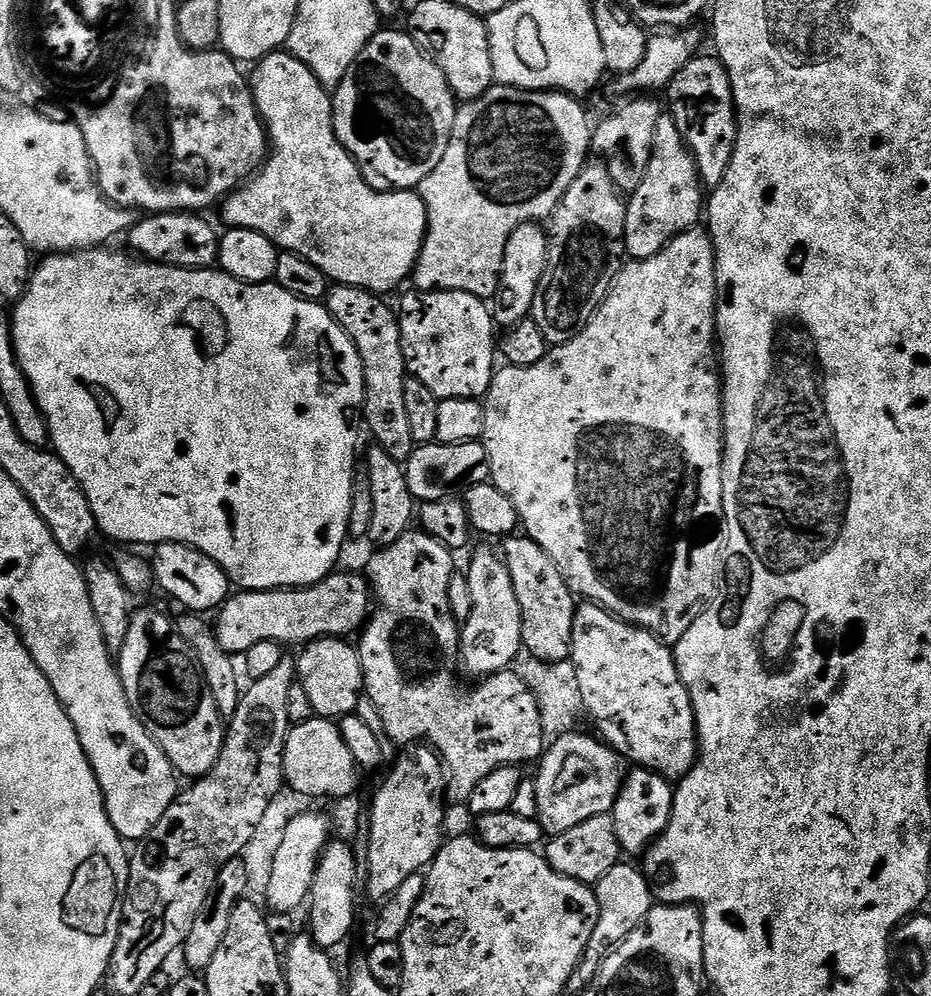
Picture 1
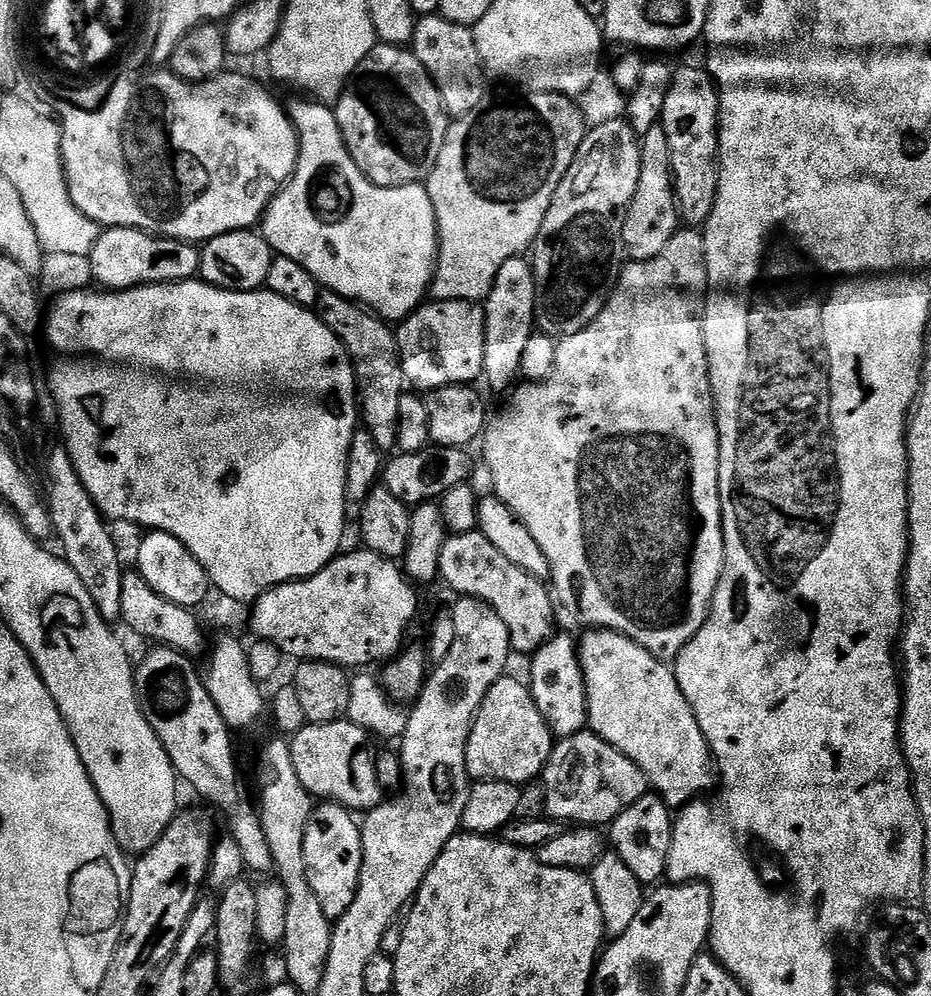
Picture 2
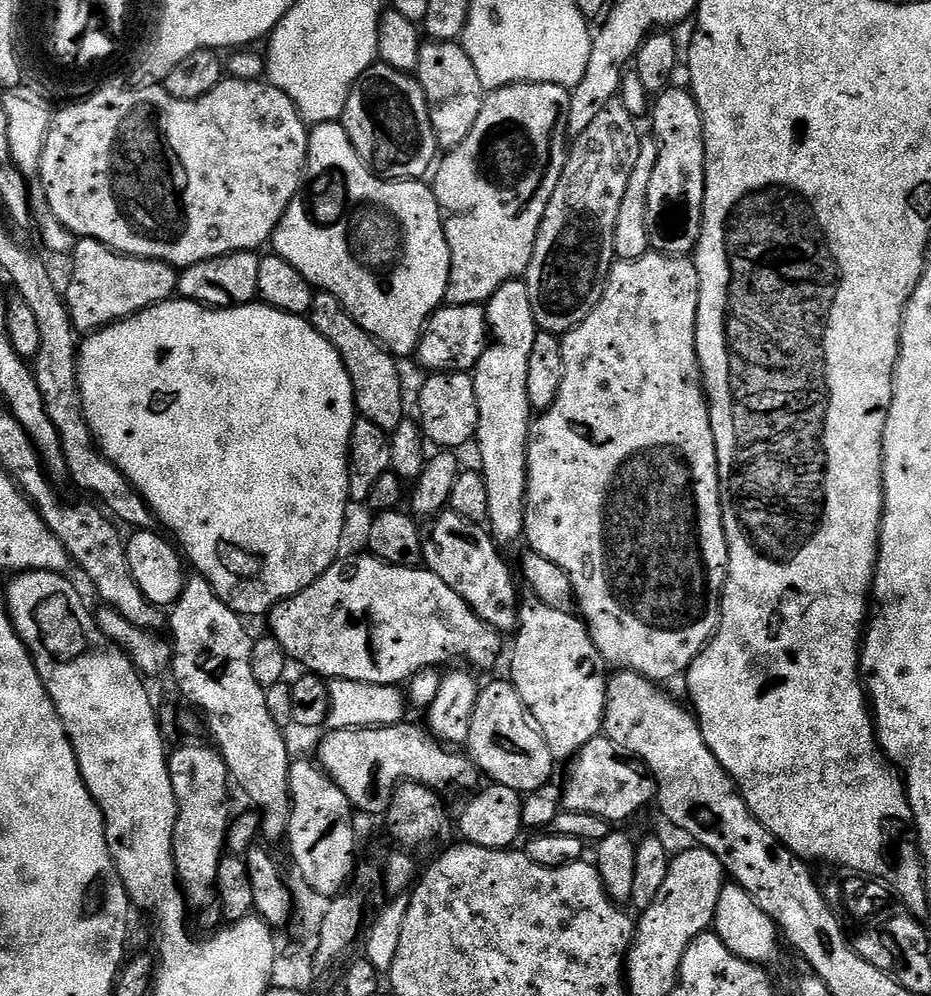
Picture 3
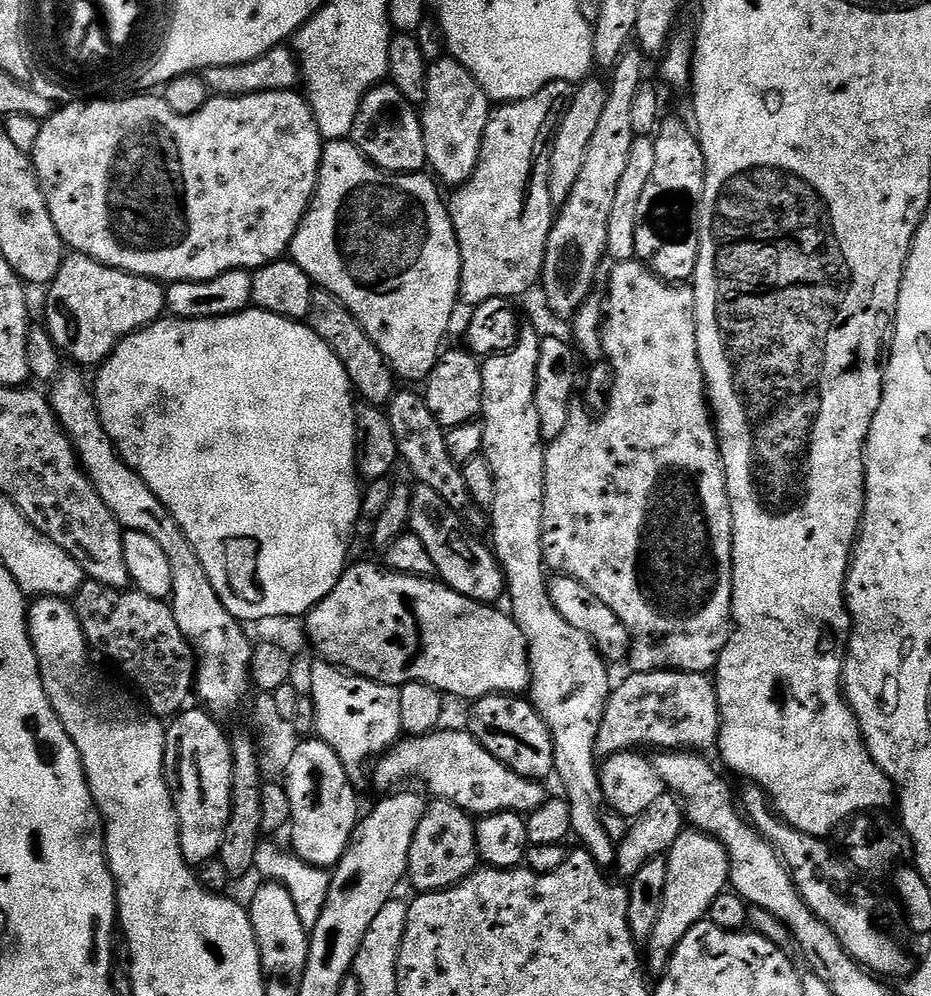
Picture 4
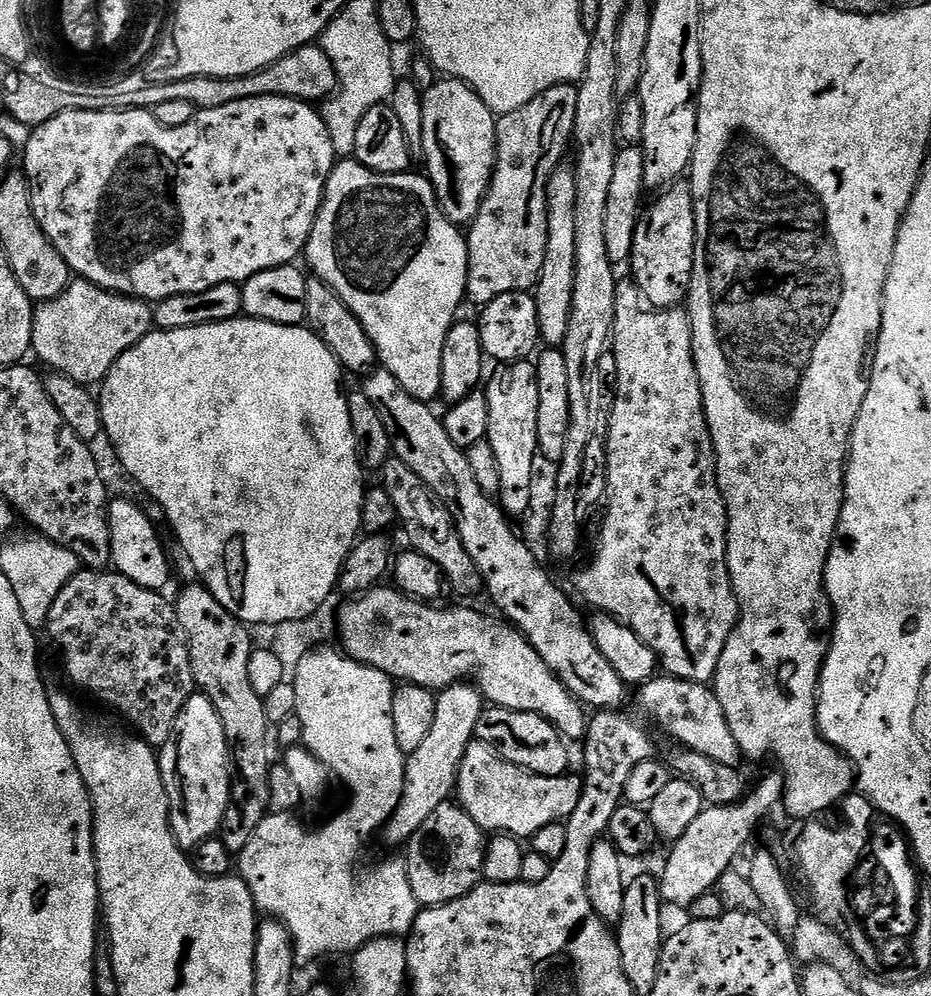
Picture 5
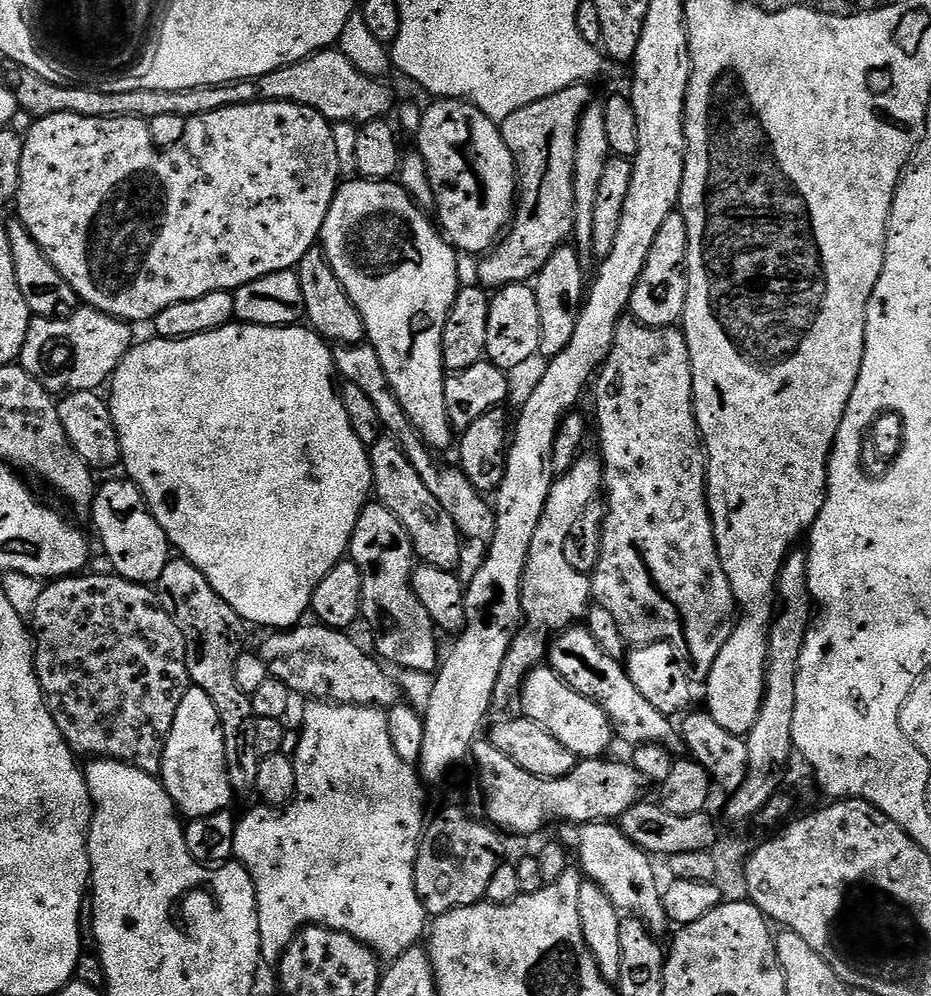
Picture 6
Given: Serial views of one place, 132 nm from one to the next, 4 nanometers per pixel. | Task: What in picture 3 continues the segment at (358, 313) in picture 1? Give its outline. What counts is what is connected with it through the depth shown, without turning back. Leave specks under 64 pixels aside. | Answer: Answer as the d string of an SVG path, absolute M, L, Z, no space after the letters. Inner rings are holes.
M317 291L312 297L312 305L306 319L314 326L314 330L323 334L330 346L338 350L346 370L352 375L357 413L363 419L374 422L374 426L382 426L382 430L391 434L406 419L404 384L400 381L397 357L373 336L366 334L366 330L362 330L362 326L358 326L358 322L350 318L350 314L338 302L338 298L334 298L334 294Z

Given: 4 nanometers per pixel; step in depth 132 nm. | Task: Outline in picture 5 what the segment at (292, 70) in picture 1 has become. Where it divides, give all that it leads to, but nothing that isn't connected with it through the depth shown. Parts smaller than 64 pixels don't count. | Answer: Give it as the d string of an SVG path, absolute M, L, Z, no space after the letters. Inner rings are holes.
M344 158L332 169L330 178L326 182L324 200L320 204L320 213L316 215L316 221L312 227L312 233L308 239L306 249L307 267L312 267L311 275L315 279L326 282L346 302L346 306L356 315L358 322L366 330L370 342L376 347L376 354L379 363L398 382L402 382L402 390L406 394L414 394L414 398L425 402L432 402L440 396L440 383L442 382L442 346L446 346L446 334L457 323L458 315L456 311L460 308L460 303L465 303L468 290L468 242L465 233L457 225L452 224L446 218L446 214L436 201L436 191L432 188L427 175L415 176L415 171L399 172L398 174L382 174L362 166L354 158Z

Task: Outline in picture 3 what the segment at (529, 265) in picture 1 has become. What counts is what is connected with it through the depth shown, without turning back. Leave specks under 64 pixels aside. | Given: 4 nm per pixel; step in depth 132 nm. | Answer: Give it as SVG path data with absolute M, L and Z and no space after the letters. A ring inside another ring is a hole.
M523 279L511 280L502 286L486 302L488 327L491 339L488 349L482 354L474 371L471 373L474 382L474 394L478 394L478 430L475 441L480 444L483 471L488 495L487 527L493 540L501 546L521 543L524 536L524 525L528 523L526 506L528 505L528 436L534 423L534 409L526 394L526 369L530 367L530 350L534 350L534 338L538 331L534 318L534 306L530 306L530 290Z

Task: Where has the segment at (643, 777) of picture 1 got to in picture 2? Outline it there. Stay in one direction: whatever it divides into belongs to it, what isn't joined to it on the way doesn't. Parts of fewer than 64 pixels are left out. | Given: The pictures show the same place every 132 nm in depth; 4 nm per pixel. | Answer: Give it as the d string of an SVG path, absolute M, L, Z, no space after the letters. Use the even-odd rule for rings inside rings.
M646 794L638 798L638 802L626 806L622 814L612 819L606 836L610 841L611 851L616 852L622 862L626 862L628 869L634 873L634 878L638 878L642 885L656 886L665 879L668 870L673 827L673 809L669 808L668 803L660 796Z

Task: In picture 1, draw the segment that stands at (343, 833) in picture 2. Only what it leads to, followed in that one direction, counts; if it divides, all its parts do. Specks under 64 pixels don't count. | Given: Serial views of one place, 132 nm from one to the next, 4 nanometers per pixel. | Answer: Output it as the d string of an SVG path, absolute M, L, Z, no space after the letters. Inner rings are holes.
M332 840L325 848L316 866L315 878L309 892L309 935L320 948L333 950L340 945L354 926L354 888L356 864L353 847L343 840Z

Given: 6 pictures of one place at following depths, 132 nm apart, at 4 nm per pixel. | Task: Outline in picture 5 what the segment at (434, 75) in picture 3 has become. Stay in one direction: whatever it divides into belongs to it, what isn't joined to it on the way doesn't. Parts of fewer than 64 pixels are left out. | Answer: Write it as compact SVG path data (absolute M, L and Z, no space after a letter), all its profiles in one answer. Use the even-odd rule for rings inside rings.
M440 78L427 89L423 89L422 95L424 101L422 102L422 142L424 143L424 150L422 159L428 169L426 175L430 183L432 183L433 190L436 191L436 201L440 204L440 208L446 214L449 222L457 226L467 226L472 223L472 219L478 214L478 210L486 194L488 193L488 186L492 181L492 172L496 169L496 121L497 117L486 106L486 102L482 102L482 98L478 98L478 94L468 84L463 84L461 80L453 80L451 78Z

